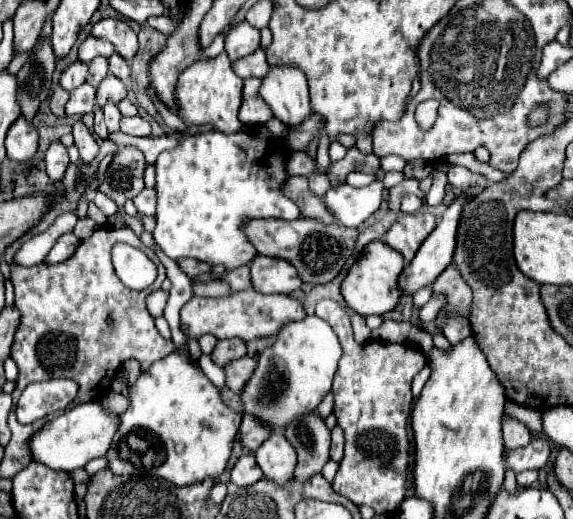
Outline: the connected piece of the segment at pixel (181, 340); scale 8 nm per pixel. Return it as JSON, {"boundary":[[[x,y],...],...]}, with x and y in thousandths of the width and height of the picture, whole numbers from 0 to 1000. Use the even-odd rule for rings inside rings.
{"boundary":[[[251,443],[244,462],[288,509],[291,536],[302,543],[284,609],[298,628],[309,678],[288,686],[284,694],[274,694],[257,717],[246,717],[239,740],[225,748],[229,782],[211,802],[211,821],[183,882],[190,886],[190,902],[197,913],[236,913],[250,906],[264,917],[295,925],[305,936],[340,933],[365,917],[382,921],[403,879],[403,859],[410,852],[424,802],[389,778],[382,748],[372,744],[354,713],[337,705],[326,690],[326,659],[312,632],[312,597],[337,570],[330,532],[312,524],[309,505],[281,482],[264,449]],[[257,879],[271,879],[260,906]]]}

